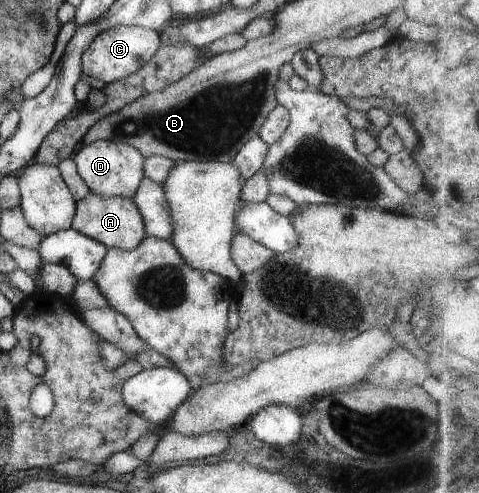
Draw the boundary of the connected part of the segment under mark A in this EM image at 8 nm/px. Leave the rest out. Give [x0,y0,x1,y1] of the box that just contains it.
[71,191,146,251]

